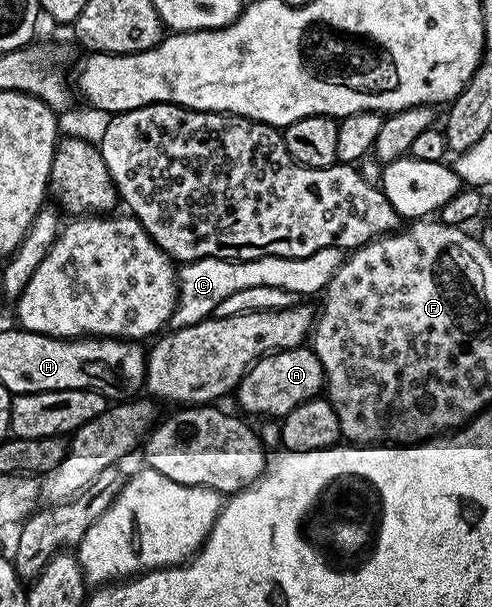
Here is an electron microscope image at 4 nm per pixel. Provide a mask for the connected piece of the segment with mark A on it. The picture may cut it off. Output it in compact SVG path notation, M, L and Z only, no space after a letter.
M300 346L286 348L280 352L269 352L262 356L243 376L243 381L237 389L237 397L239 396L240 406L247 412L282 418L301 402L316 399L324 388L325 373L321 358L317 358L314 347Z

